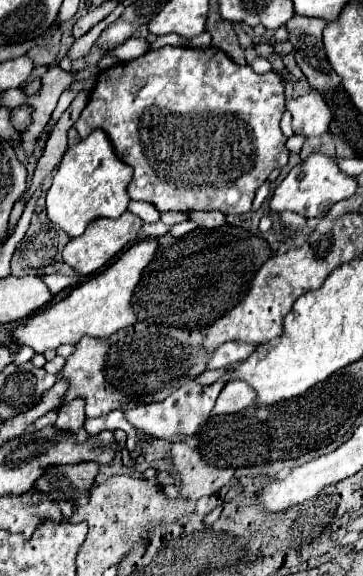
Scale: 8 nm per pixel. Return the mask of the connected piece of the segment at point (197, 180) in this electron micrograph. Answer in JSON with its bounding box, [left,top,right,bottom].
[73,45,289,213]

